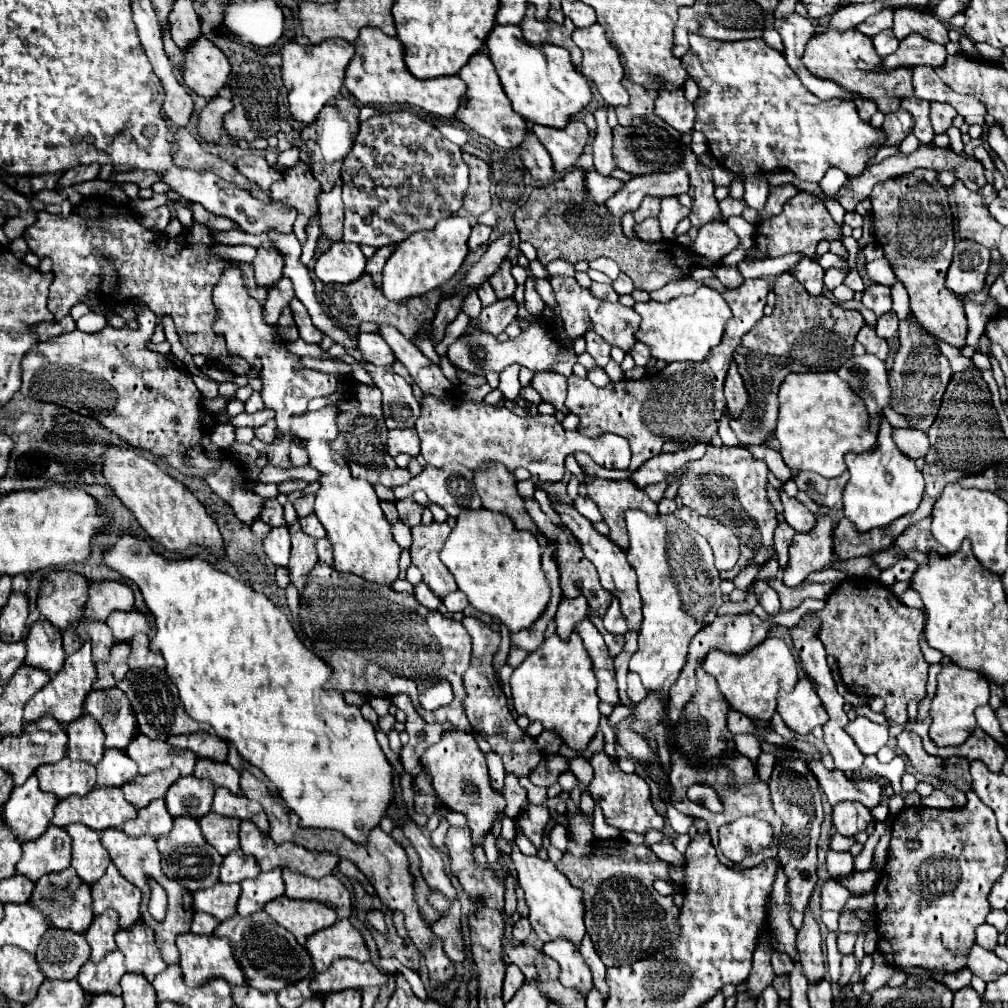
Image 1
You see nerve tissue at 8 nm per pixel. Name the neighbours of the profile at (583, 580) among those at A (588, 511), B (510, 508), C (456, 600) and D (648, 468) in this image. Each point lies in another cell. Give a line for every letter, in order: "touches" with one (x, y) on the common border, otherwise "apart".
A: apart
B: touches (534, 520)
C: apart
D: apart

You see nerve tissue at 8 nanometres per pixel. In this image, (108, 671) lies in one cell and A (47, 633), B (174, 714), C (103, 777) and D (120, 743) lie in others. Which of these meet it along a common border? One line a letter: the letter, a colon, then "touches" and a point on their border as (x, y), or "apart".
A: apart
B: touches (124, 678)
C: apart
D: touches (104, 688)

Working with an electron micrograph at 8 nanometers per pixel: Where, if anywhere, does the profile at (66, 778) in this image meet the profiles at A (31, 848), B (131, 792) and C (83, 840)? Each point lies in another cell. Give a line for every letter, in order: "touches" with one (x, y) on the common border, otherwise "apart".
A: apart
B: apart
C: apart

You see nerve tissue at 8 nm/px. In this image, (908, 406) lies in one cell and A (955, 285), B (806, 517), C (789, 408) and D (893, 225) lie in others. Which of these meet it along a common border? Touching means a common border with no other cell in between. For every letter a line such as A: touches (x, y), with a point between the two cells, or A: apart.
A: apart
B: apart
C: apart
D: touches (924, 329)

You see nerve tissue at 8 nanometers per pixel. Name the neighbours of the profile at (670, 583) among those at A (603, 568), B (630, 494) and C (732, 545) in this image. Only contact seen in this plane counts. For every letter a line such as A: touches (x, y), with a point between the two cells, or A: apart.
A: touches (637, 588)
B: touches (625, 521)
C: touches (702, 537)

